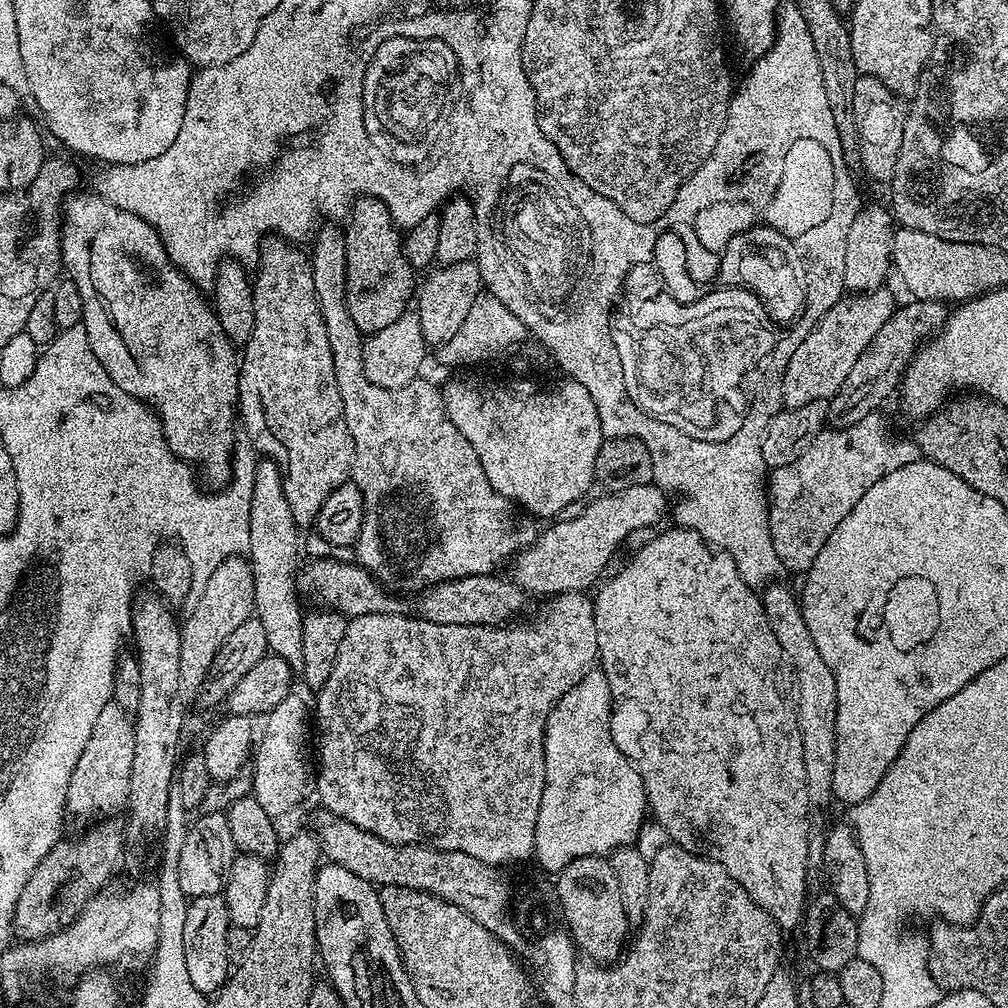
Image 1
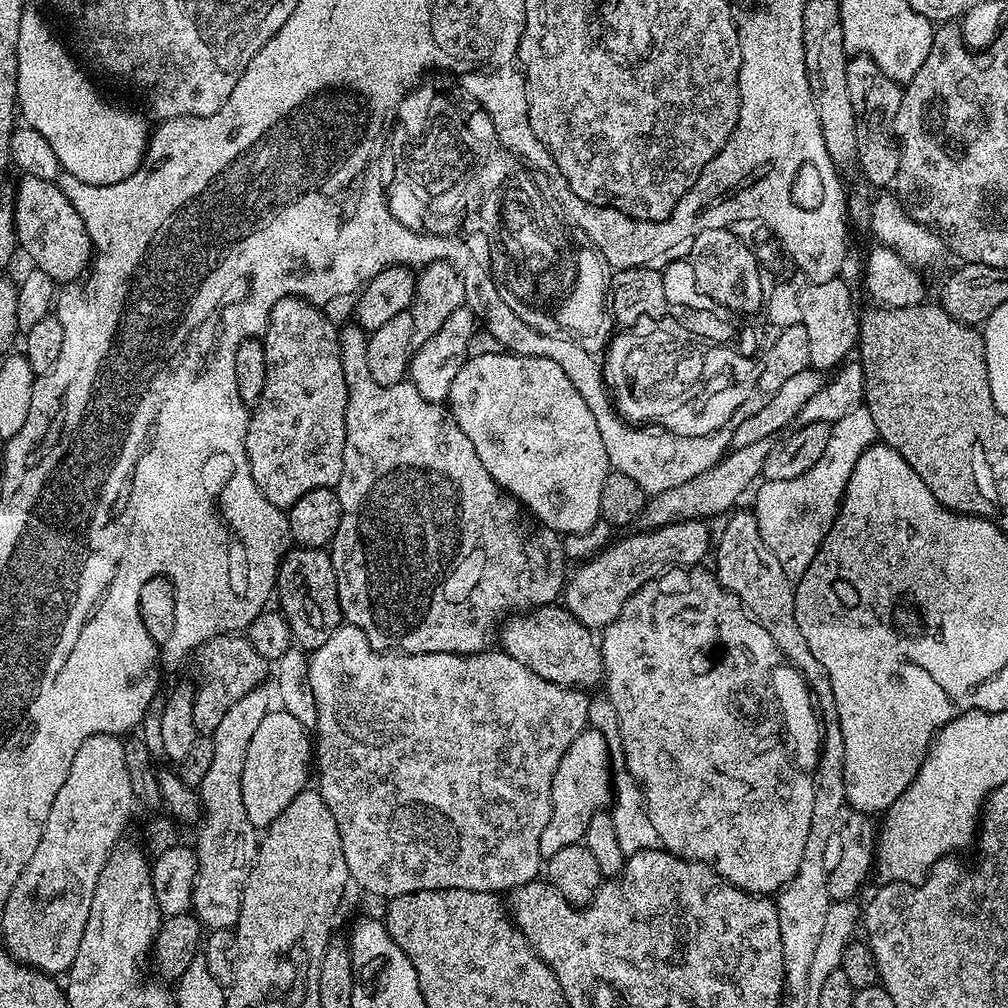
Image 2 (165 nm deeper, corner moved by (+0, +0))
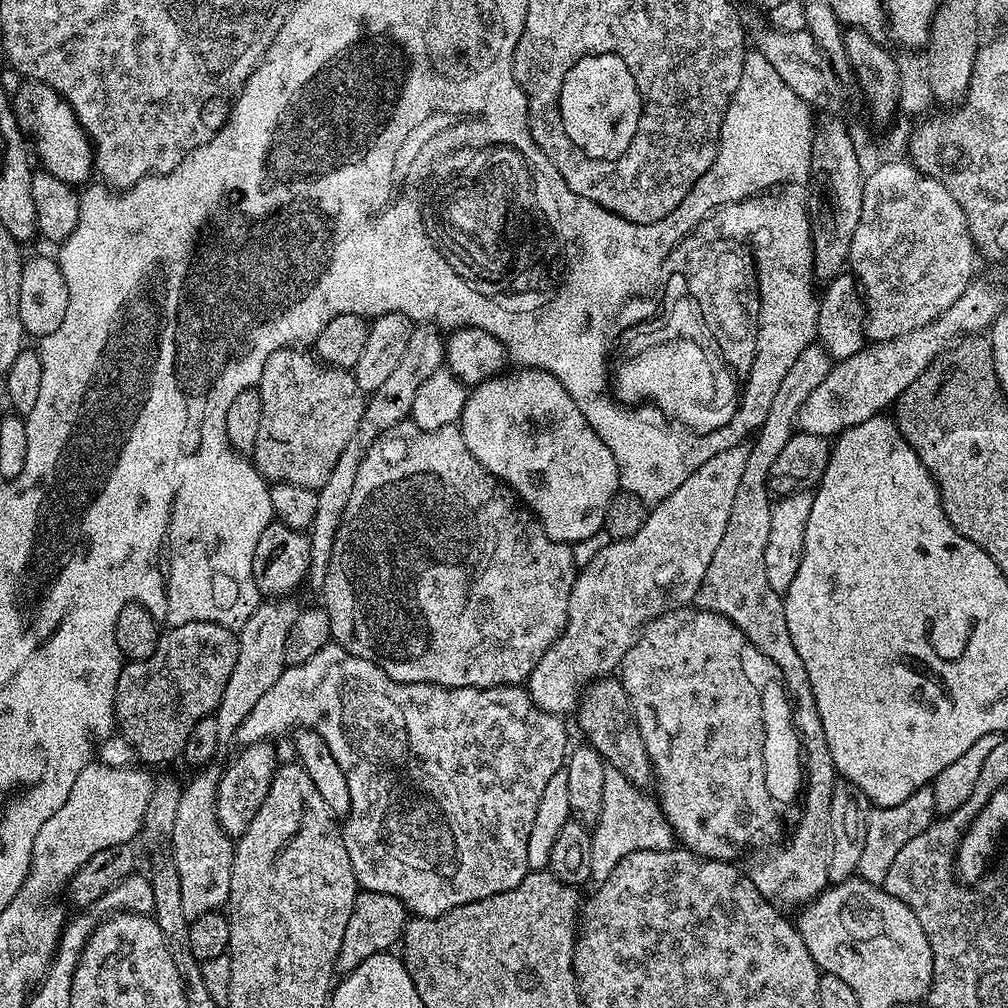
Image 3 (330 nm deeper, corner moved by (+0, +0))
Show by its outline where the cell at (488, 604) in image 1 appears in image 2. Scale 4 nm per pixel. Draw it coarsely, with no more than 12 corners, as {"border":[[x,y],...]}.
{"border":[[559,603],[512,614],[498,644],[563,688],[604,678],[593,631]]}

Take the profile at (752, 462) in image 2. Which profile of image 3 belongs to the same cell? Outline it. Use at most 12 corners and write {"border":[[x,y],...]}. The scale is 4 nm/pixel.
{"border":[[973,279],[928,325],[835,361],[796,428],[835,438],[895,405],[1005,307]]}

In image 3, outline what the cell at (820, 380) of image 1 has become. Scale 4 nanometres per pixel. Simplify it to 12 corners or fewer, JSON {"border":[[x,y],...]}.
{"border":[[750,447],[702,462],[577,571],[526,681],[575,713],[645,624],[695,601]]}

